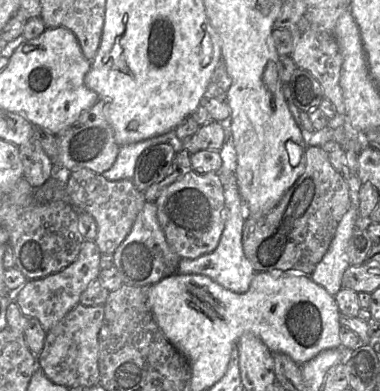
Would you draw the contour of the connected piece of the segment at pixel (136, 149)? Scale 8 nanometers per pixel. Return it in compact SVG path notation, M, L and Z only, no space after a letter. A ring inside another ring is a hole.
M171 130L157 137L123 145L113 166L102 175L110 181L133 179L137 160L143 151L159 143L174 143L177 145L177 142L176 130Z

